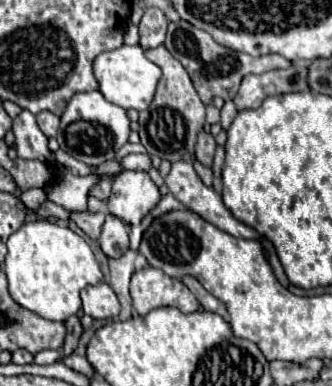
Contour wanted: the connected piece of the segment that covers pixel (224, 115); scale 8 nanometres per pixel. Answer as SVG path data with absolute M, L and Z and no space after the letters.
M227 101L227 103L223 105L223 109L221 109L221 127L223 127L223 129L229 129L231 121L235 119L235 115L237 115L235 103L233 103L233 101Z

